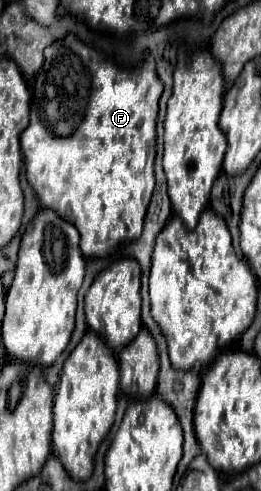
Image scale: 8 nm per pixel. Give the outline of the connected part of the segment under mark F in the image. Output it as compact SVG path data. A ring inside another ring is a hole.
M69 35L69 37L61 39L61 41L55 41L51 47L45 49L45 65L39 71L39 81L33 83L31 123L21 133L21 149L23 149L23 157L25 157L25 173L27 173L29 185L33 187L33 191L39 197L41 207L57 211L63 219L69 219L69 223L73 223L77 227L77 231L81 235L81 251L83 251L85 257L105 257L117 245L121 245L125 241L135 241L137 237L141 237L145 211L149 207L149 199L151 199L151 193L153 193L153 187L155 187L155 173L153 173L153 161L155 161L155 153L157 153L155 125L157 125L157 111L159 111L161 91L163 91L163 83L155 73L155 63L153 63L151 57L147 57L143 67L139 67L139 69L119 69L113 61L105 59L93 47L81 43L75 35Z

